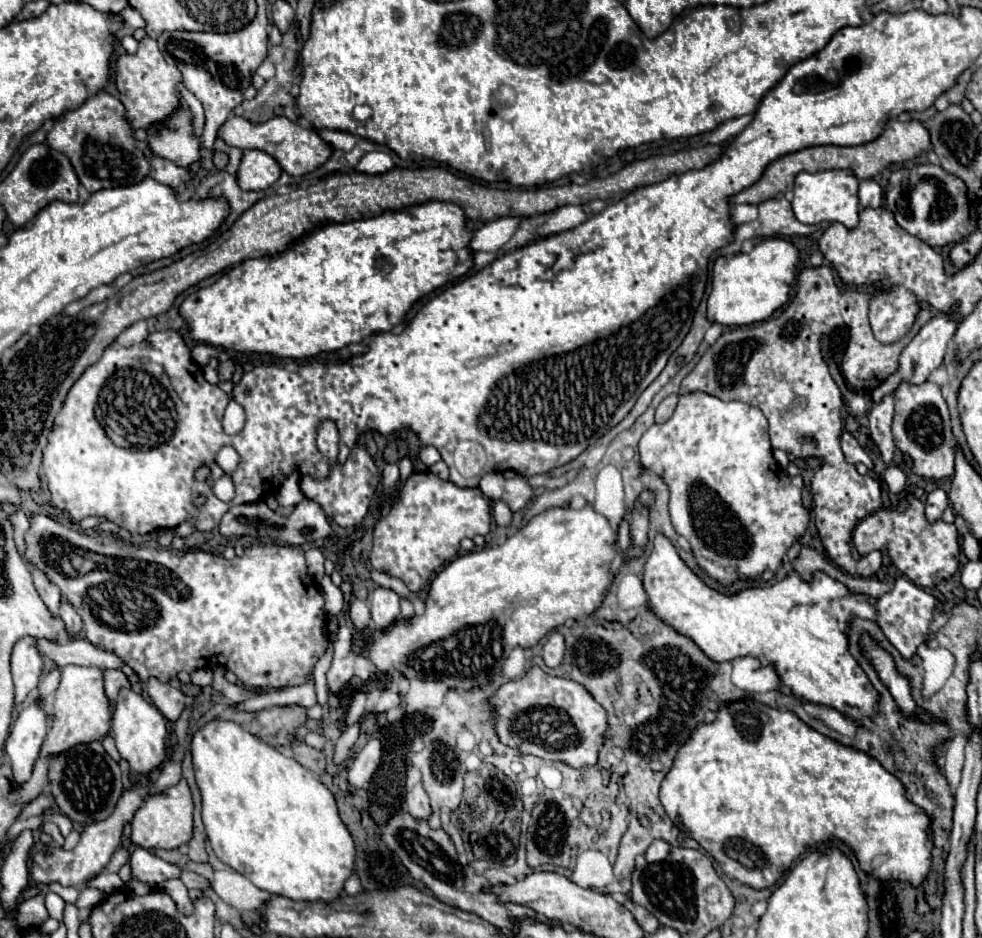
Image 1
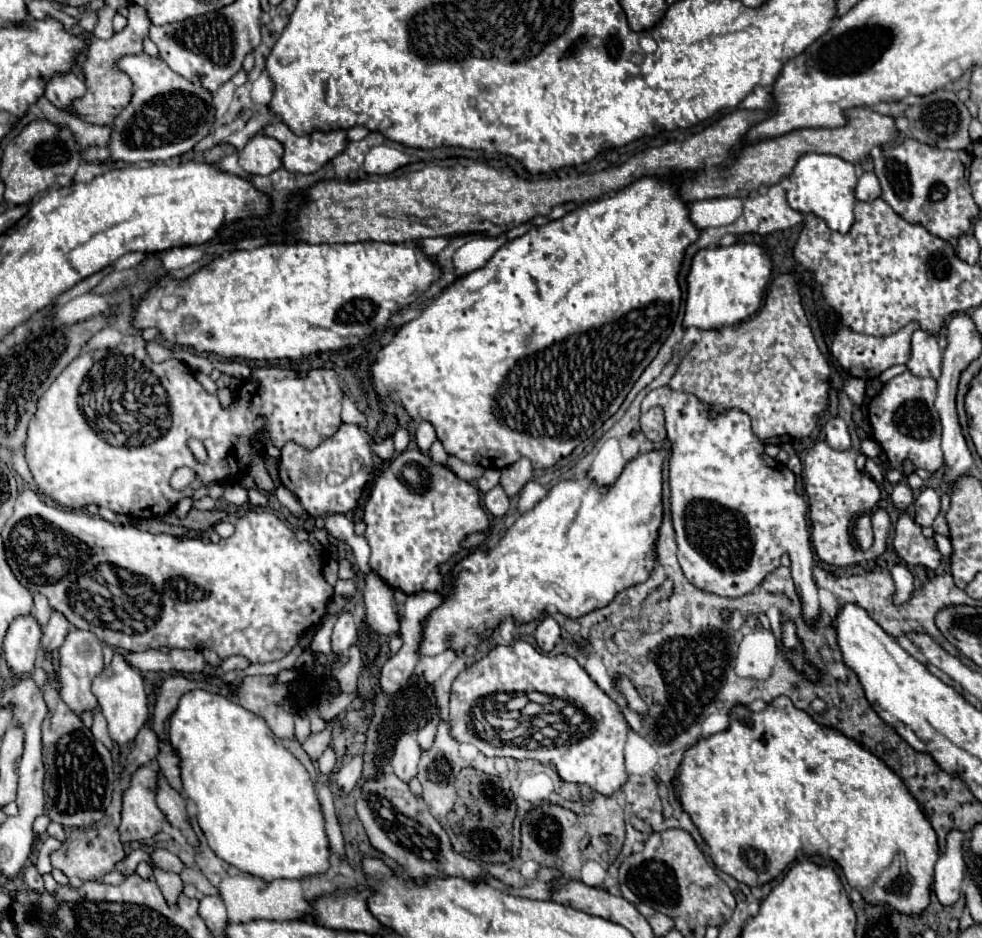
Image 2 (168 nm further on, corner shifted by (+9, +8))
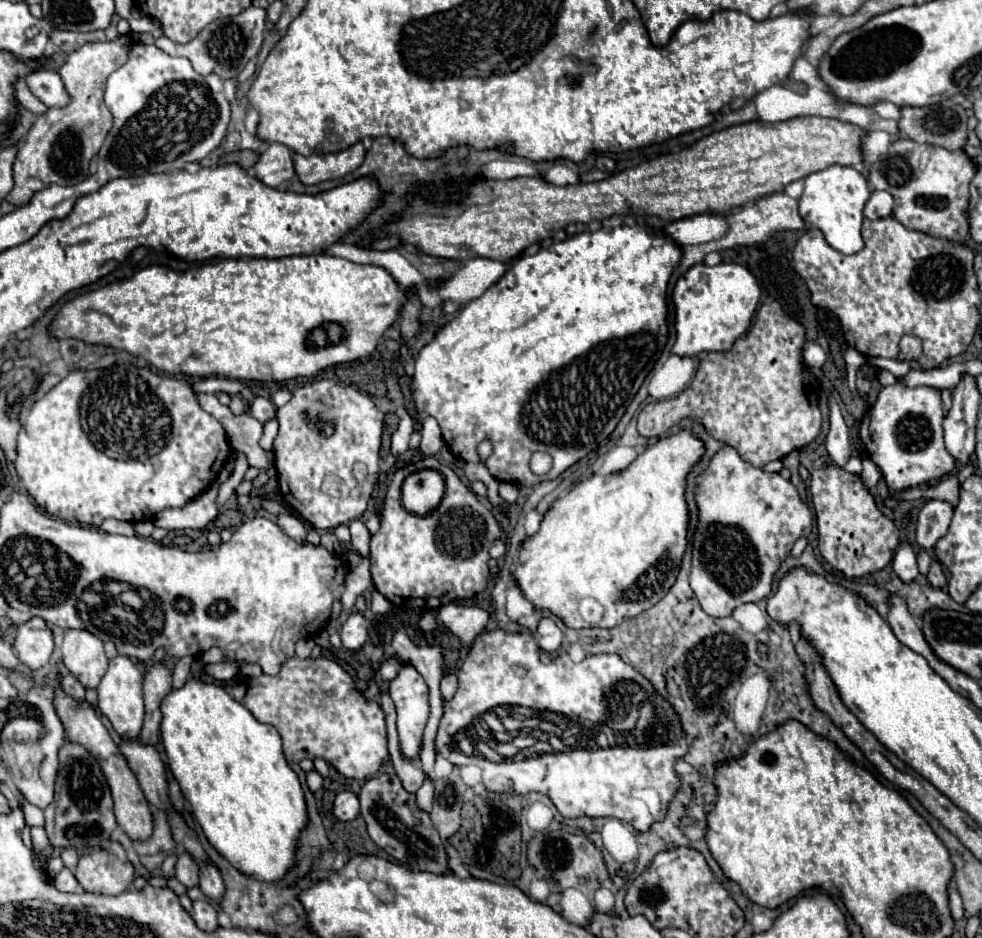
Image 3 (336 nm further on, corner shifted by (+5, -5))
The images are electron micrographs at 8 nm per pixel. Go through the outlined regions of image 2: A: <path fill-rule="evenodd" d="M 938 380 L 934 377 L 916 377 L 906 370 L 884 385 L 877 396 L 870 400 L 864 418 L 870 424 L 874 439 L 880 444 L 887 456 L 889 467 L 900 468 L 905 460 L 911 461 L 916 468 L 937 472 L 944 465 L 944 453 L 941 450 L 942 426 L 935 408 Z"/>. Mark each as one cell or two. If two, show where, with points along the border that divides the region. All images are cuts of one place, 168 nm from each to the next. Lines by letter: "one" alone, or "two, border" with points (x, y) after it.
A: one

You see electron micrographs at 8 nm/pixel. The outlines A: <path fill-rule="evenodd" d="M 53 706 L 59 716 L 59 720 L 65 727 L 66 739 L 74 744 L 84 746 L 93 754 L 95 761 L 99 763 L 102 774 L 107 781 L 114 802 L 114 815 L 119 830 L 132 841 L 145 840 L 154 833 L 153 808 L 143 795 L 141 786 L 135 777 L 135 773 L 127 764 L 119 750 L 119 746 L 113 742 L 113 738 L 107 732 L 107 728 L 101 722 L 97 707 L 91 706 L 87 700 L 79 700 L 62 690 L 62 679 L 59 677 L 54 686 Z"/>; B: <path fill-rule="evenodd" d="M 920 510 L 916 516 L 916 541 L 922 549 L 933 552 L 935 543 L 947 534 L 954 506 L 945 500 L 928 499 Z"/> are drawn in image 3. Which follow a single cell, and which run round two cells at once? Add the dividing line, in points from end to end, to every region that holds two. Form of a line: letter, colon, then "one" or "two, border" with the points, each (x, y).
A: one
B: one

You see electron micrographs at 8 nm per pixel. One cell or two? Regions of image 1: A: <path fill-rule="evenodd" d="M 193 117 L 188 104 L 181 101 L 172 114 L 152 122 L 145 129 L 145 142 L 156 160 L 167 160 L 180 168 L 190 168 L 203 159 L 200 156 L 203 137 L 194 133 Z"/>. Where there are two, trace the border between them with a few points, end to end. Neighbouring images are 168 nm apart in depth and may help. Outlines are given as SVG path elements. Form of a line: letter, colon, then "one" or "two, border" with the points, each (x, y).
A: one

